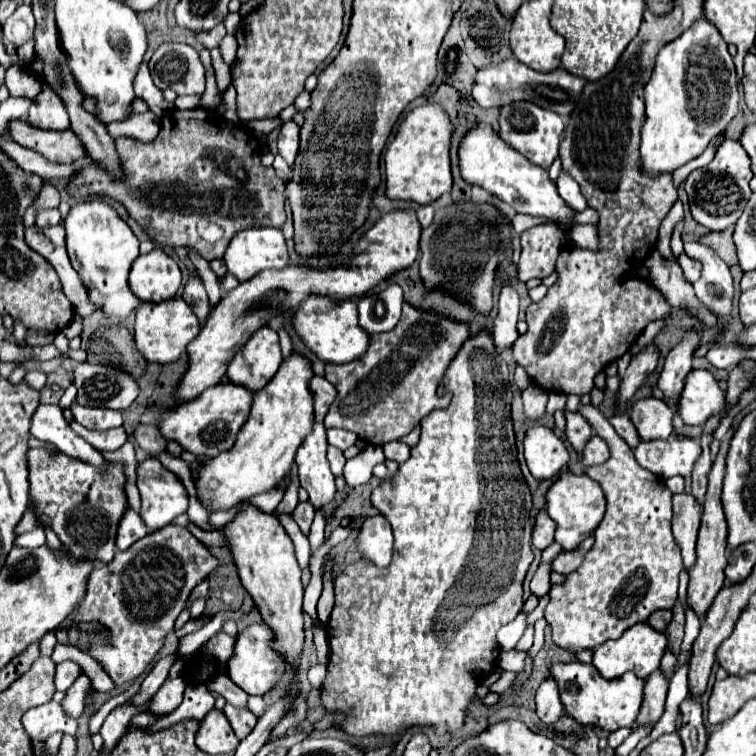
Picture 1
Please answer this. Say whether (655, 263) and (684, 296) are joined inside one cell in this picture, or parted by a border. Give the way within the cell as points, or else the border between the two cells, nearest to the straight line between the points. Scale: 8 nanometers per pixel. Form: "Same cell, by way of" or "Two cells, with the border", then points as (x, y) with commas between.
Same cell, by way of (667, 287)

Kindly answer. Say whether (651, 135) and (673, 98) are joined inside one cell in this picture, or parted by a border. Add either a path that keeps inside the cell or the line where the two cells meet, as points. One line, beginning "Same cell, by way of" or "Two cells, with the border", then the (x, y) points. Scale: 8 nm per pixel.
Same cell, by way of (657, 117)

